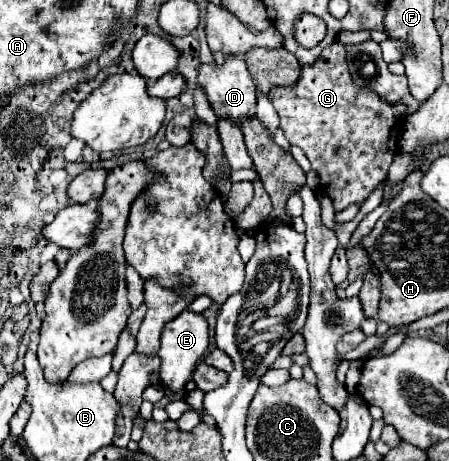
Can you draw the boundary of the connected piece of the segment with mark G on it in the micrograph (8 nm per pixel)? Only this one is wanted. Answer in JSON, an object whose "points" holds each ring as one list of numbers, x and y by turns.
{"points":[[335,42,321,52,321,58,313,66,303,66,301,80,291,88,275,88,271,92,271,102,281,118,281,130,289,144,299,146,311,162,311,168,317,172,323,192,331,198,335,212,345,210,351,204,363,204,369,194,385,182,389,166,395,160,399,150,397,138,401,120,407,112,405,104,387,104,375,92,361,92,347,70,347,50,345,44]]}

